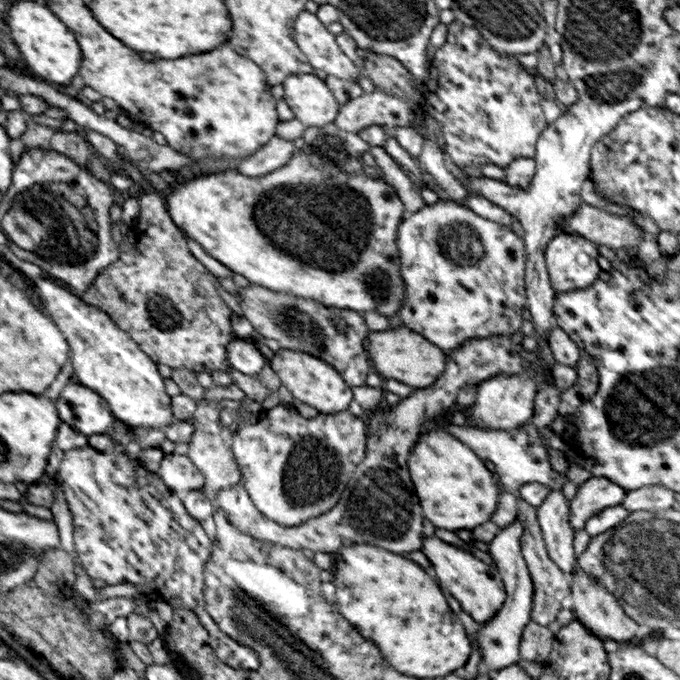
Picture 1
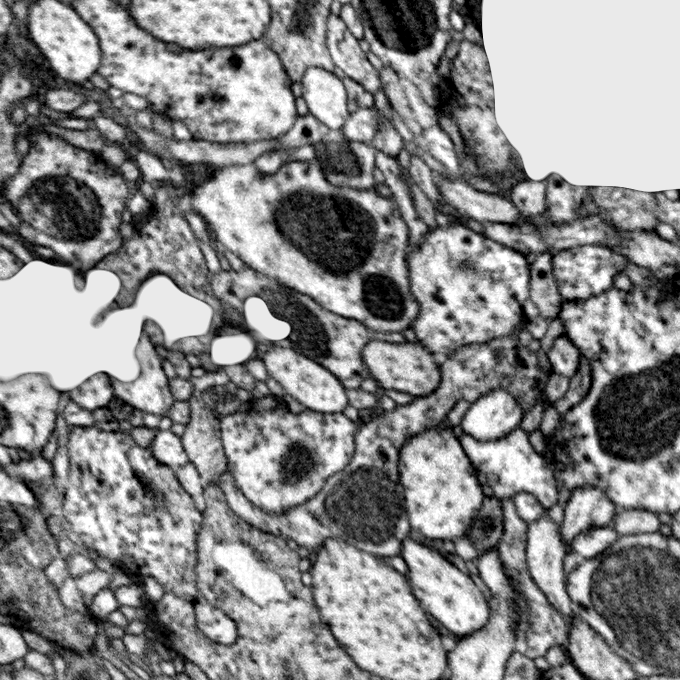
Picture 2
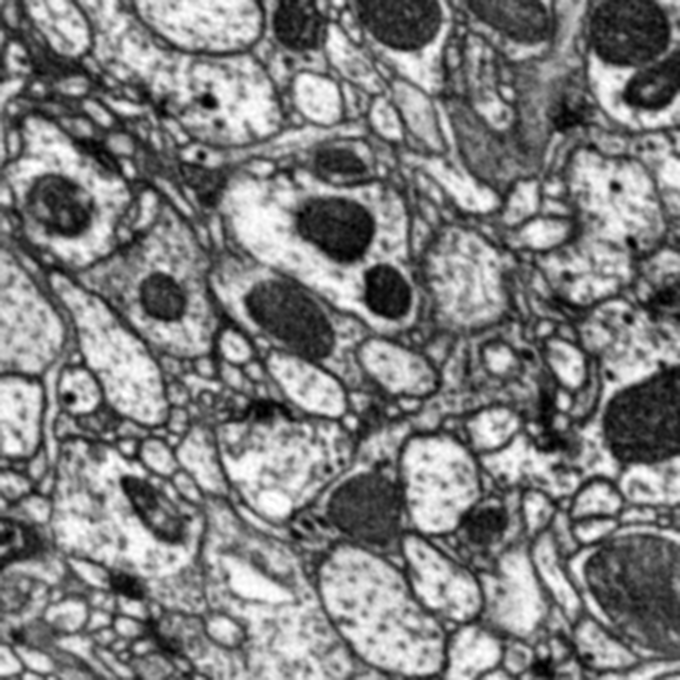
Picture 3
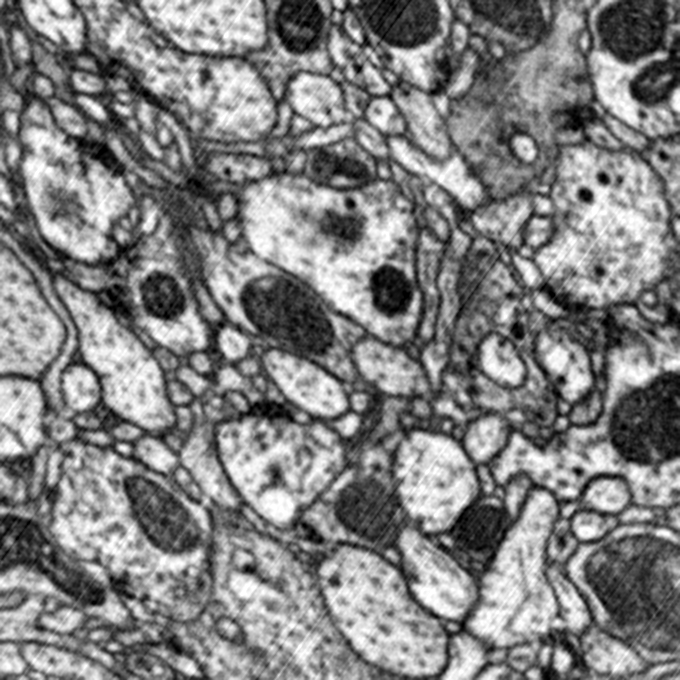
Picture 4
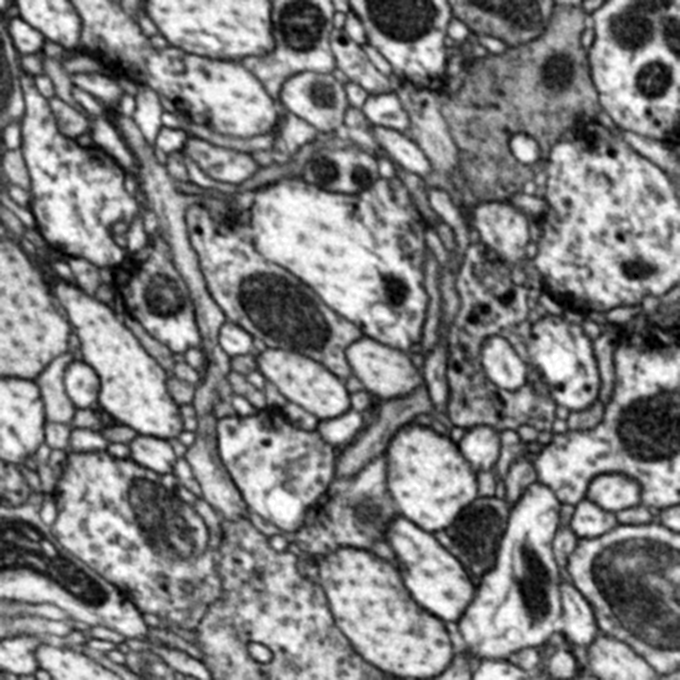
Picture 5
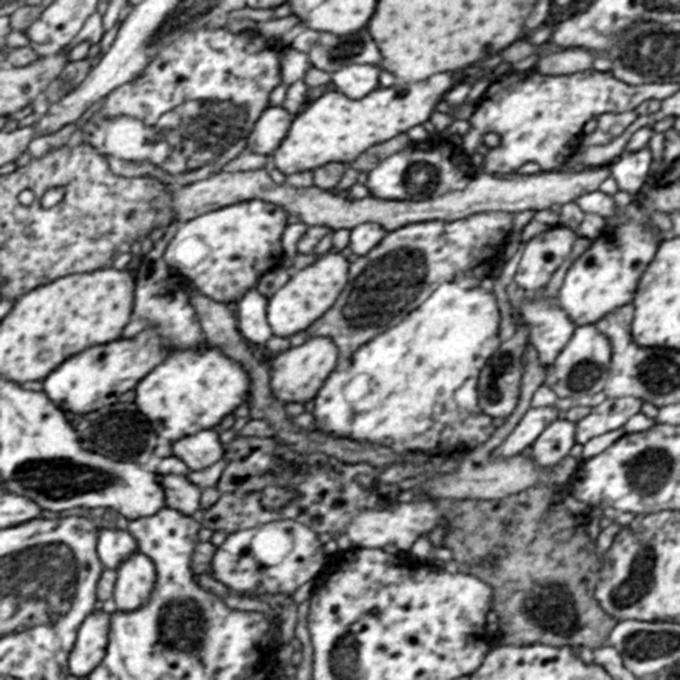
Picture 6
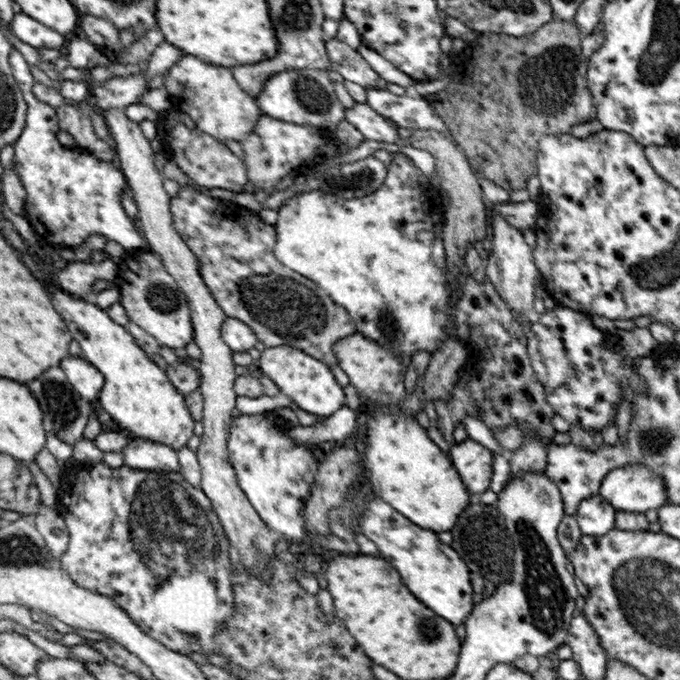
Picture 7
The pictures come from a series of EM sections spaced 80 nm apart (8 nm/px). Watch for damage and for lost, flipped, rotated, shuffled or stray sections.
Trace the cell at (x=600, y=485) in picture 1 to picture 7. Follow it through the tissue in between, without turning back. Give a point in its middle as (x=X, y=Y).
(x=636, y=489)

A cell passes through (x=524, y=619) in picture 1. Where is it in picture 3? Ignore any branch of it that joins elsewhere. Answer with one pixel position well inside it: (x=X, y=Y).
(x=474, y=650)

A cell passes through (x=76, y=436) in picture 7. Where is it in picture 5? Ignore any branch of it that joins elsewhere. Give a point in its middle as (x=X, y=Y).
(x=60, y=410)

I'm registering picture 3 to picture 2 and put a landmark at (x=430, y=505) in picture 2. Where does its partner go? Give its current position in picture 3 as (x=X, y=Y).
(x=433, y=506)

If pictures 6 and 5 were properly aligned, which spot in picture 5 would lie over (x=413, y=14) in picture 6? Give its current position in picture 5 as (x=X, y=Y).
(x=6, y=340)

